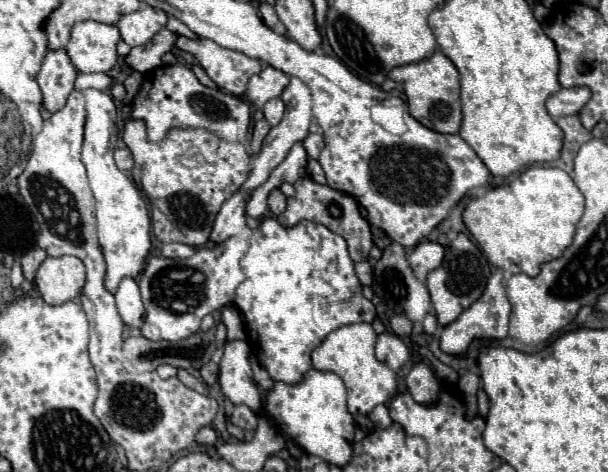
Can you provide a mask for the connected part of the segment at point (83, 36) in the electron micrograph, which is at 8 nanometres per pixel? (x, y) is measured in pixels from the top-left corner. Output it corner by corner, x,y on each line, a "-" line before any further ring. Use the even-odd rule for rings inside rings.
86,20
72,28
72,38
66,44
66,52
78,72
108,72
118,60
118,40
120,32
114,24

